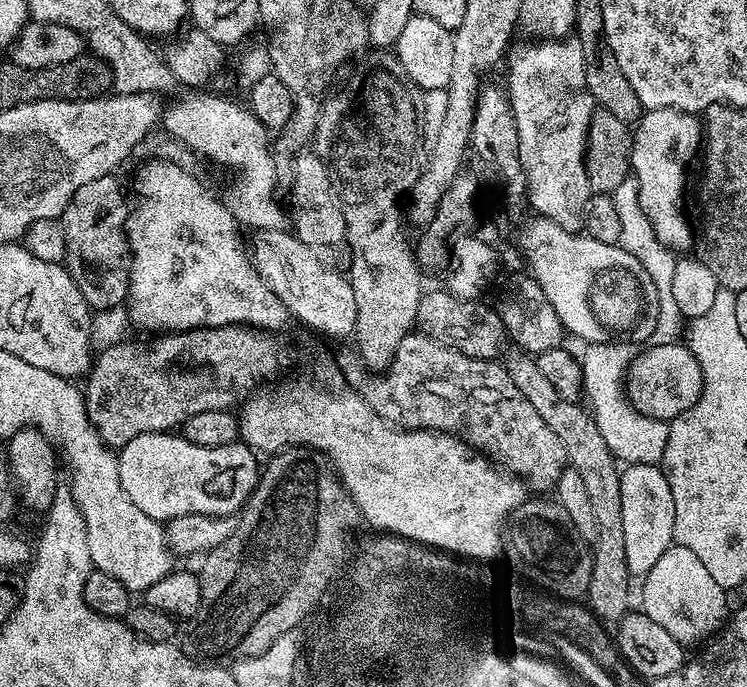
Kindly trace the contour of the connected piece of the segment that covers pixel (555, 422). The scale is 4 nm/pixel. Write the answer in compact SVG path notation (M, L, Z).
M516 355L518 356L512 356L506 360L506 367L514 386L518 386L518 390L522 390L522 394L526 394L526 398L530 398L530 406L534 406L534 410L537 410L538 414L541 415L542 420L549 426L550 430L557 434L567 452L569 465L581 475L585 489L589 492L589 501L593 506L596 526L596 539L592 542L592 572L590 586L586 593L588 606L601 621L608 624L617 623L631 607L630 582L632 582L632 575L629 567L626 566L626 542L623 541L622 525L622 478L616 472L618 466L615 457L609 449L608 440L603 438L602 432L598 430L595 417L586 408L584 410L580 407L583 405L577 401L562 399L558 390L554 390L554 386L543 377L542 370L538 370L536 361L531 355Z

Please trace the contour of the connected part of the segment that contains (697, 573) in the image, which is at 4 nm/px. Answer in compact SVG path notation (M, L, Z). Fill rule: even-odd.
M679 546L668 548L666 554L662 554L658 562L654 562L654 570L642 577L642 584L643 612L654 618L654 622L658 622L658 626L662 626L662 630L669 632L680 644L703 645L709 638L715 637L723 629L720 627L729 619L730 613L724 597L725 588L714 582L706 566L698 562L697 556L691 550Z

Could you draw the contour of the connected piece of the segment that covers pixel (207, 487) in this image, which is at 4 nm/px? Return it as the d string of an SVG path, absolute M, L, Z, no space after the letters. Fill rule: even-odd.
M172 432L142 434L119 449L119 474L126 498L157 522L186 514L231 516L239 513L260 481L257 453L243 442L203 448Z

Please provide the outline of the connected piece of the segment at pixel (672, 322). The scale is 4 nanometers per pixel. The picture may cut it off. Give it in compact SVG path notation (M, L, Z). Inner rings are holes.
M634 176L624 179L622 184L615 188L612 197L617 207L619 221L622 224L619 245L646 266L647 273L650 274L651 280L655 284L655 290L659 295L658 320L655 322L654 330L648 337L649 343L651 345L677 343L681 339L686 326L685 316L676 305L671 292L672 277L677 257L672 250L657 240L654 228L652 228L650 220L648 220L642 206L640 206L639 184Z

